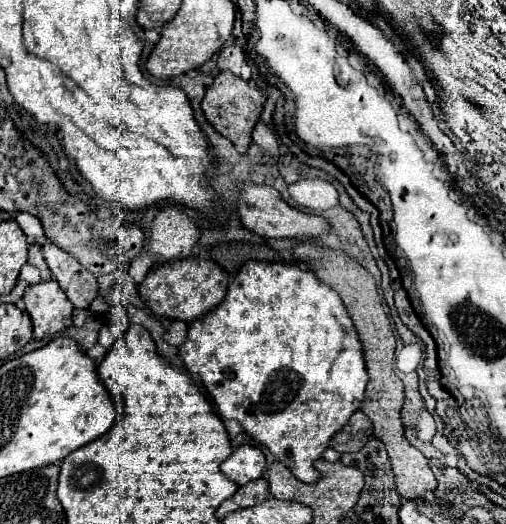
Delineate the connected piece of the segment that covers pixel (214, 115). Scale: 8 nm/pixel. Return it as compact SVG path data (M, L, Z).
M221 71L213 85L207 87L205 99L201 101L201 109L207 117L207 121L223 135L227 137L239 153L245 153L251 145L251 131L255 127L255 123L261 117L263 111L263 103L265 103L267 95L265 91L261 91L253 81L243 81L241 77L233 75L231 71Z

